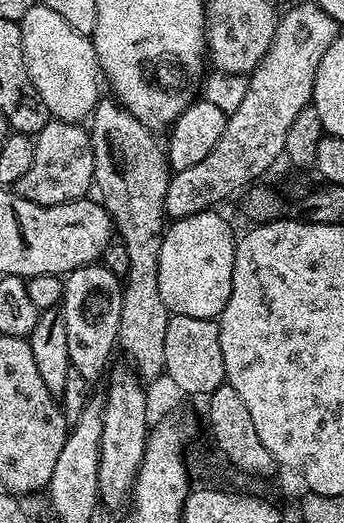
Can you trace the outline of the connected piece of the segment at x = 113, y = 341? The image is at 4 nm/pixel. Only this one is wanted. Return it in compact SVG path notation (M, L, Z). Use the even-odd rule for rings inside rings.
M94 263L92 265L84 265L83 267L79 267L75 271L71 271L67 274L63 281L65 287L65 295L61 299L60 303L60 311L63 315L63 323L67 323L67 355L69 356L69 364L72 369L75 371L79 371L79 375L83 375L83 379L87 383L94 383L93 381L97 381L106 376L107 370L110 368L111 360L109 361L109 356L112 355L113 349L118 348L119 342L117 340L117 336L119 335L119 315L123 311L123 295L121 294L123 288L123 281L118 274L111 272L104 263Z

